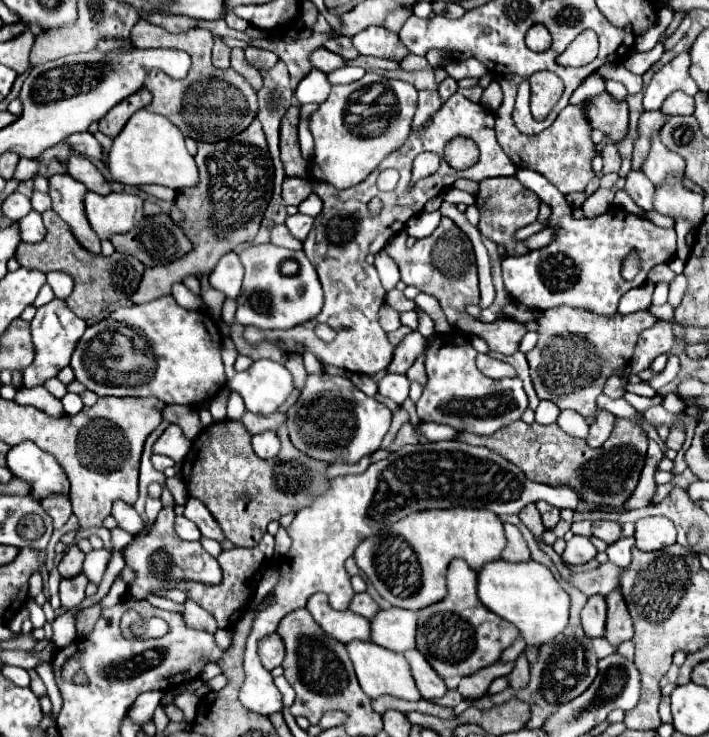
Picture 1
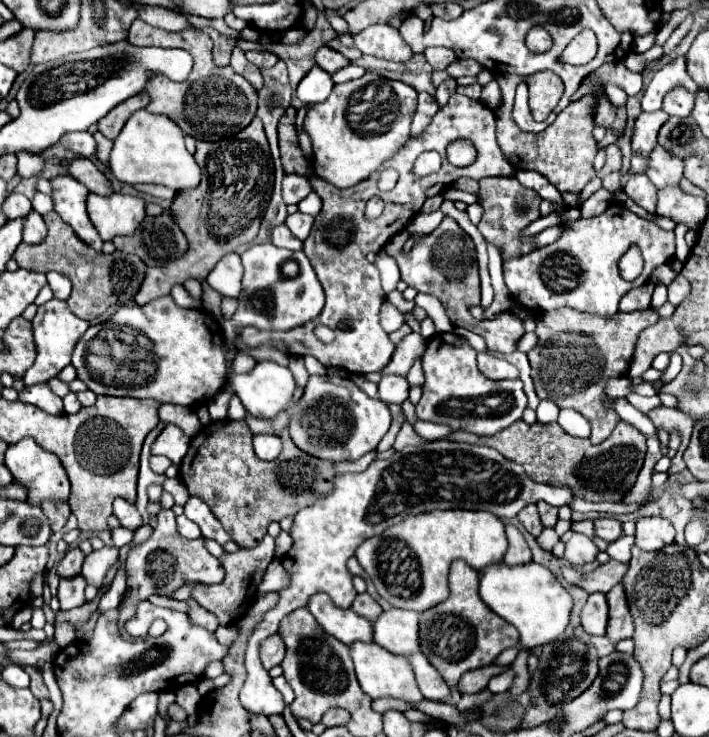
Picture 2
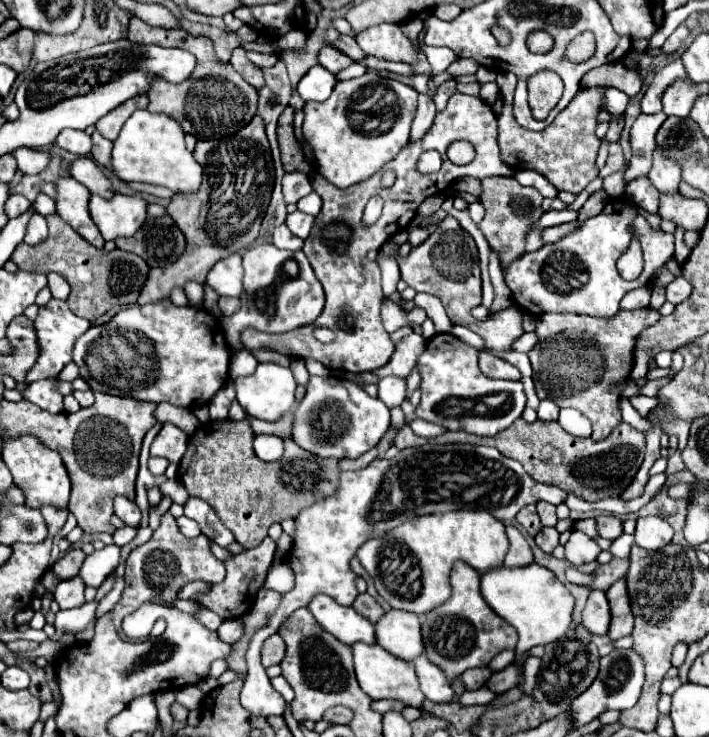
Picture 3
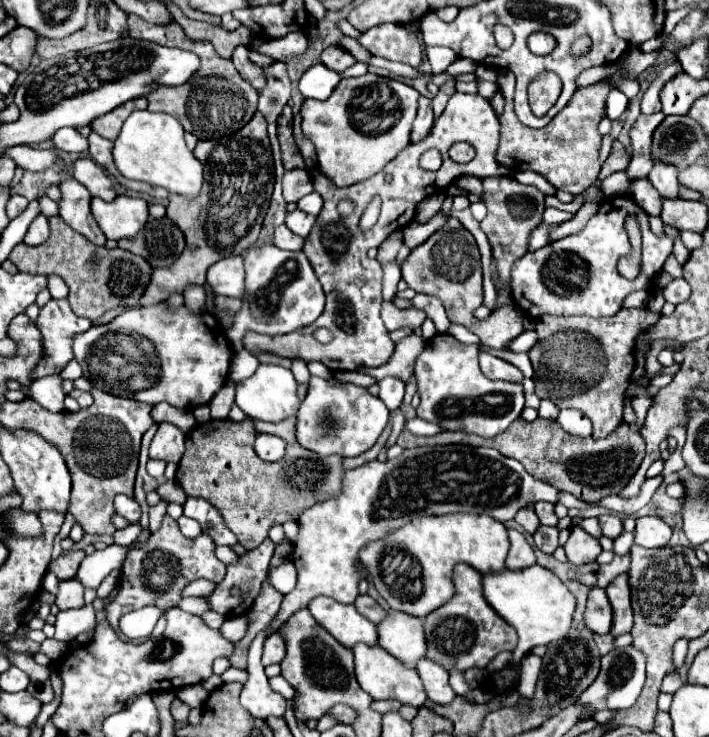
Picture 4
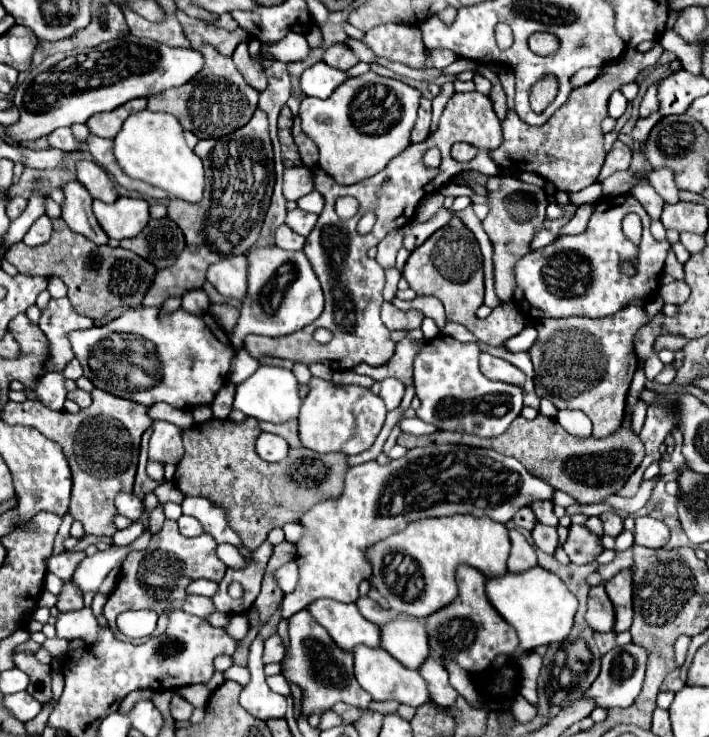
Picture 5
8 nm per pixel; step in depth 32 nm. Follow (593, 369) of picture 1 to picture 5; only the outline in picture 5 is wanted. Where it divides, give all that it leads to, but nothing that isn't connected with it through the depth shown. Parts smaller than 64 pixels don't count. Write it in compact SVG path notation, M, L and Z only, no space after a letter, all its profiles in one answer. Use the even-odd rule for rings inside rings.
M626 306L614 316L606 318L586 318L586 316L572 316L572 318L544 318L536 324L538 340L530 348L530 358L534 364L534 384L536 394L540 398L548 398L554 402L556 408L576 408L582 410L594 424L594 438L606 438L608 434L616 432L624 418L626 408L626 394L632 382L634 372L638 370L638 356L634 352L634 334L652 322L650 316L644 314L642 306Z

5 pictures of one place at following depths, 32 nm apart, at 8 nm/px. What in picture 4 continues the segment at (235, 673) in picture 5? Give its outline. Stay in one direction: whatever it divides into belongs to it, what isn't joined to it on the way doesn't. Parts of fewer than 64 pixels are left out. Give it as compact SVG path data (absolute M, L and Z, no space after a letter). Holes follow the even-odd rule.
M228 668L222 676L222 682L246 682L248 680L248 674L246 674L246 670L238 670L238 668Z

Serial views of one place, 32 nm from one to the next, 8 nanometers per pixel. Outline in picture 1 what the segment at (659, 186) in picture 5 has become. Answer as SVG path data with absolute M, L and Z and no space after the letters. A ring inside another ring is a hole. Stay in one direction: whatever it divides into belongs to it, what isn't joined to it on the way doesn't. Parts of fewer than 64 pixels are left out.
M656 130L652 134L652 140L650 140L650 152L642 164L642 172L646 174L646 178L654 184L660 184L670 172L676 172L676 174L682 174L686 162L680 154L668 150L662 140L660 140L660 130Z

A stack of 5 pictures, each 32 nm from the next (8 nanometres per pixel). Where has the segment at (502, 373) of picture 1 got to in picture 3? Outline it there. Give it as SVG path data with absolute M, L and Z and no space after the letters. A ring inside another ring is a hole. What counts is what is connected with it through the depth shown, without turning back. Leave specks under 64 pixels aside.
M482 350L478 356L478 366L484 376L488 378L502 378L502 380L520 380L520 372L516 366L508 364L506 360Z

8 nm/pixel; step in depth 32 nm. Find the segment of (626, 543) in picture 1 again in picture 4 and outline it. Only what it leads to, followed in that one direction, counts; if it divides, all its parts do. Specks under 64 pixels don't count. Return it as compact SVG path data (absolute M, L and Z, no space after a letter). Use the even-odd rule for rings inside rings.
M622 532L616 540L614 540L614 548L612 548L612 552L616 554L616 556L624 556L624 554L628 554L630 552L630 546L634 544L634 534L630 534L630 532Z

